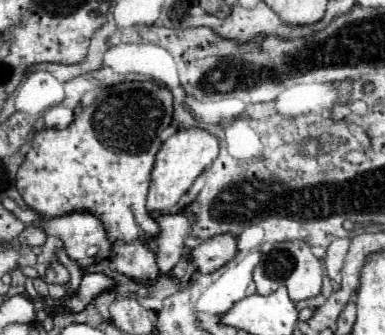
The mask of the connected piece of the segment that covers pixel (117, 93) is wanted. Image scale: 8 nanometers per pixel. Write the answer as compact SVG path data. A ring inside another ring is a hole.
M124 81L106 89L96 97L94 103L82 107L82 113L78 113L66 129L44 127L36 131L30 151L18 169L16 187L22 199L42 217L56 217L72 211L92 211L102 219L106 235L114 245L110 269L136 281L154 281L160 271L154 253L146 247L146 241L158 233L158 225L146 211L146 195L154 159L162 147L158 129L166 129L170 125L172 113L172 93L168 87L156 81Z

